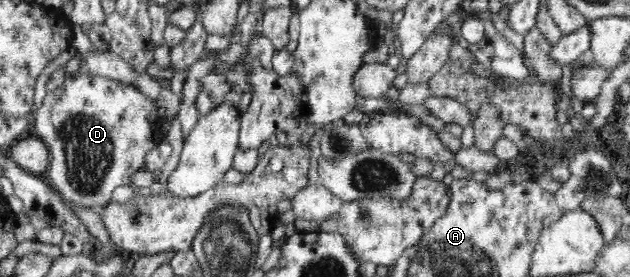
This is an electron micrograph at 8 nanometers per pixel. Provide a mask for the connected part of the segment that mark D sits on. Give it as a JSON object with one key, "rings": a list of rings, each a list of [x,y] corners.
{"rings":[[[76,72],[58,89],[48,92],[34,114],[34,131],[47,144],[50,164],[47,170],[49,183],[67,204],[89,207],[100,211],[112,201],[112,193],[119,185],[129,184],[131,175],[145,168],[145,155],[160,144],[160,125],[156,102],[139,91],[136,85]]]}

